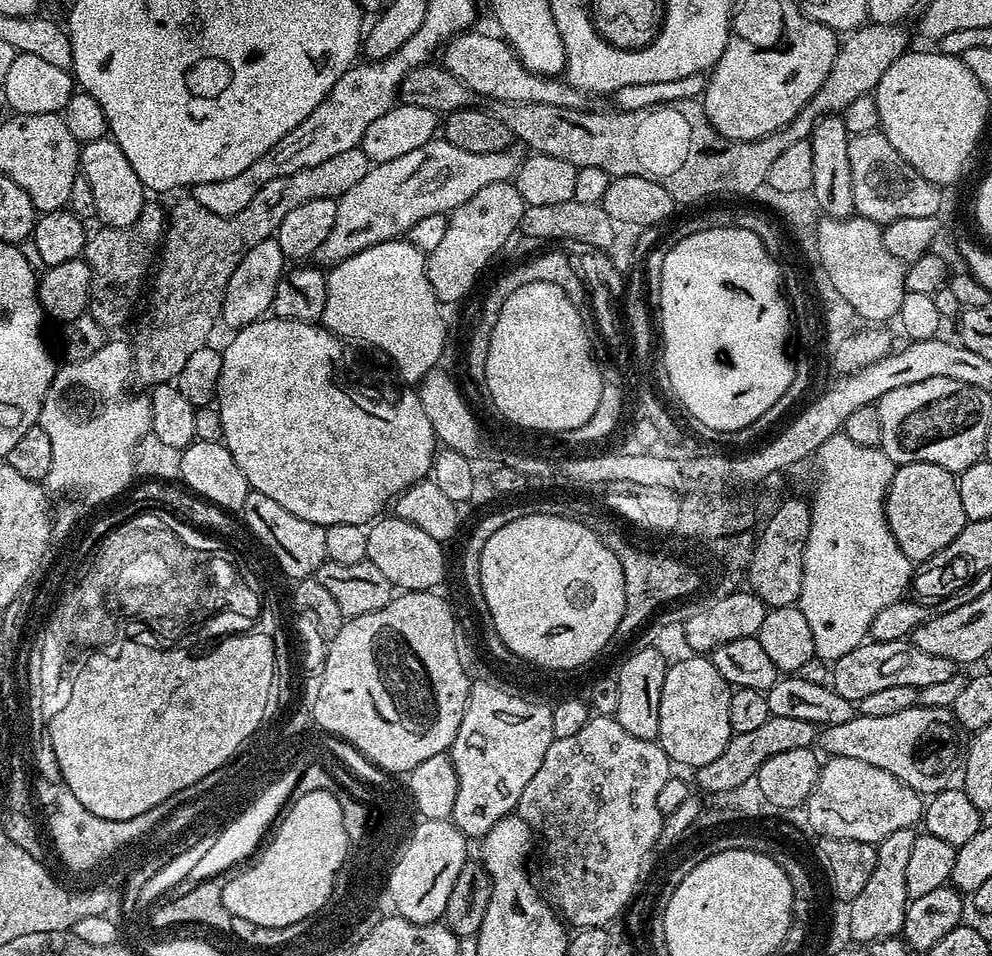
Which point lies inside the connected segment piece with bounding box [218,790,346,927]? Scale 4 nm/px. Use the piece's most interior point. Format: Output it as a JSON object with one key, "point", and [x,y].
{"point":[288,882]}

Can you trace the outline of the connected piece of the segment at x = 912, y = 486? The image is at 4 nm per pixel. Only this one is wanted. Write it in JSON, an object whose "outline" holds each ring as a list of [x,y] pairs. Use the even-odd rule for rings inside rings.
{"outline":[[[914,462],[897,467],[884,499],[884,513],[894,542],[913,562],[929,560],[938,550],[950,546],[968,523],[958,495],[957,477],[942,466],[930,462]]]}

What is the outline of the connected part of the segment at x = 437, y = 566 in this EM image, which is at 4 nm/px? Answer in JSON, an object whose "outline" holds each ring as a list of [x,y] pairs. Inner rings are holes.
{"outline":[[[380,518],[368,528],[368,541],[366,550],[368,551],[368,560],[397,589],[405,592],[427,592],[429,590],[439,589],[439,584],[445,583],[444,578],[444,553],[446,548],[439,544],[430,534],[418,530],[410,522],[399,518],[384,520]]]}

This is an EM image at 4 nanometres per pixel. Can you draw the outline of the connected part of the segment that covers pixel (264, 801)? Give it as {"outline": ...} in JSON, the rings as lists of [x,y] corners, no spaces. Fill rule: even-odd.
{"outline":[[[292,768],[292,772],[288,772],[288,776],[284,776],[284,780],[280,780],[280,784],[276,784],[276,788],[268,788],[268,792],[264,792],[264,796],[260,796],[260,800],[256,800],[256,808],[252,808],[252,812],[248,812],[248,816],[240,816],[240,820],[236,820],[236,824],[232,824],[232,828],[223,832],[220,840],[213,845],[212,852],[199,861],[197,868],[190,869],[190,874],[182,882],[178,882],[178,886],[172,888],[171,895],[176,898],[191,896],[197,891],[195,888],[199,884],[206,883],[211,876],[221,875],[220,877],[223,877],[225,874],[231,873],[237,866],[243,865],[249,858],[255,857],[262,841],[269,835],[270,829],[277,823],[281,813],[285,811],[286,805],[293,799],[298,786],[298,778],[303,772],[301,768]],[[268,827],[270,827],[269,832]],[[235,864],[240,865],[235,866]]]}

